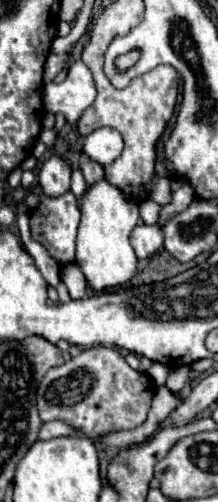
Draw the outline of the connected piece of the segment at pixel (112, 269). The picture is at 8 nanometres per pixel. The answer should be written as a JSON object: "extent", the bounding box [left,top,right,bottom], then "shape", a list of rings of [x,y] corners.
{"extent":[74,179,140,293],"shape":[[[102,179],[96,185],[88,187],[86,195],[80,199],[80,211],[82,221],[78,227],[74,263],[84,273],[88,287],[94,293],[102,293],[106,289],[114,289],[128,283],[136,275],[138,263],[136,253],[130,245],[130,233],[140,219],[138,205],[126,201],[124,195],[114,185]]]}

